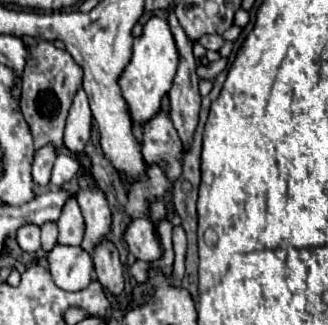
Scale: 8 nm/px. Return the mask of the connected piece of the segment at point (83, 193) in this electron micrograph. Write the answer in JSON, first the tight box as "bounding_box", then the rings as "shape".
{"bounding_box":[77,177,111,253],"shape":[[[85,177],[79,179],[77,203],[85,219],[85,237],[81,247],[87,253],[93,253],[93,249],[97,247],[97,241],[103,241],[107,233],[111,231],[111,211],[109,211],[105,195],[97,191],[91,185],[91,181]]]}

